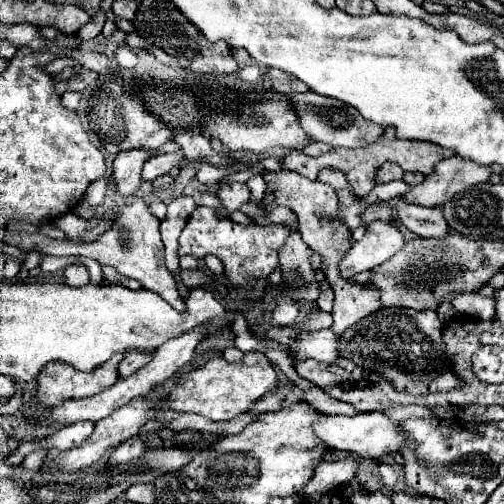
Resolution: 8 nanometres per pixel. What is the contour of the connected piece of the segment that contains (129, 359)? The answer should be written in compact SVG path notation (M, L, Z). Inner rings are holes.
M129 351L123 357L123 361L119 363L119 377L133 375L137 369L147 365L147 361L149 361L149 355L143 355L143 353L137 353L137 351Z

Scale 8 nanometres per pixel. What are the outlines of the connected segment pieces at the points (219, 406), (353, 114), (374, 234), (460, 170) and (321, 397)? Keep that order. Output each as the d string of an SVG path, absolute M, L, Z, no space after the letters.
M259 351L247 353L241 363L229 363L225 357L211 357L203 367L187 371L177 379L173 391L167 395L167 405L173 411L197 413L211 421L229 421L247 413L255 401L259 401L265 393L275 391L275 387L277 373L269 359Z
M313 91L289 95L289 99L293 101L293 107L301 119L301 127L305 129L305 133L313 141L323 141L331 147L367 147L367 145L375 143L375 139L379 139L385 131L381 125L365 121L359 115L359 111L355 111L353 107L347 107L339 99L323 97L323 95L317 95Z
M373 221L361 241L355 241L349 255L343 259L341 275L353 277L359 271L367 271L389 261L399 249L403 249L405 239L399 227L391 221Z
M459 155L451 159L443 159L437 163L433 175L425 177L423 183L411 187L403 195L403 201L421 205L421 207L437 207L449 201L455 193L465 189L467 185L485 183L491 177L491 165L479 165L469 159L461 159Z
M319 387L303 391L301 397L303 397L303 401L315 405L317 409L321 409L323 413L329 413L329 415L349 415L349 417L357 415L357 411L353 407L349 407L349 403L333 399L331 395L327 395L325 391L321 391Z

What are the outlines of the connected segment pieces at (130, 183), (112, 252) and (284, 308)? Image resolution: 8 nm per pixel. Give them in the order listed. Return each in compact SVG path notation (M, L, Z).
M167 141L165 145L161 145L157 149L129 149L129 151L119 153L113 161L113 177L115 177L117 193L121 193L125 197L133 197L141 185L143 163L151 155L169 153L169 151L177 151L177 149L179 149L179 145L175 141Z
M135 197L133 201L119 207L119 211L113 215L113 225L105 233L101 233L95 241L89 243L73 243L73 241L53 241L45 235L17 235L17 233L5 233L7 243L13 247L31 251L33 247L39 249L45 255L83 255L89 259L99 261L101 265L111 265L121 275L137 279L145 289L151 289L159 293L171 307L177 311L183 311L183 299L177 293L175 277L165 267L165 247L159 235L159 219L149 211L149 205L145 199Z
M285 301L285 303L279 303L269 317L277 327L283 327L283 325L291 325L297 315L299 315L299 307L295 307L295 303Z

